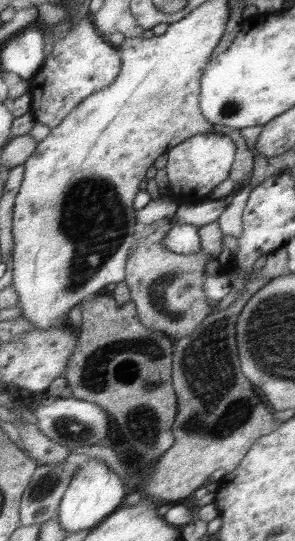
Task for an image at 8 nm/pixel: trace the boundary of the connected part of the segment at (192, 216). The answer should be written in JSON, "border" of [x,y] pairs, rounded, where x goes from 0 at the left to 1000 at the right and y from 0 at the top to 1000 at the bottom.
{"border":[[[688,368],[688,372],[668,372],[654,379],[641,375],[607,375],[607,386],[600,386],[600,409],[620,412],[620,416],[647,416],[647,420],[688,420],[688,416],[708,416],[722,409],[742,405],[742,397],[769,386],[776,379],[763,375],[763,368]]]}

